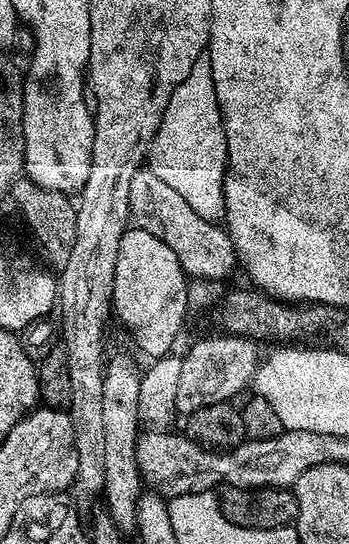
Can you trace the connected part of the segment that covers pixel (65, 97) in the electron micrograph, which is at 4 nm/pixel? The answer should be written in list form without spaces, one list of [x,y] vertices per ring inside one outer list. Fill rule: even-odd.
[[[31,31],[32,57],[24,71],[23,87],[23,147],[24,173],[35,186],[47,191],[62,192],[67,195],[78,193],[88,181],[95,135],[94,116],[86,92],[86,73],[89,53],[84,51],[84,59],[68,63],[64,59],[64,47],[44,47],[40,35],[44,31]]]

